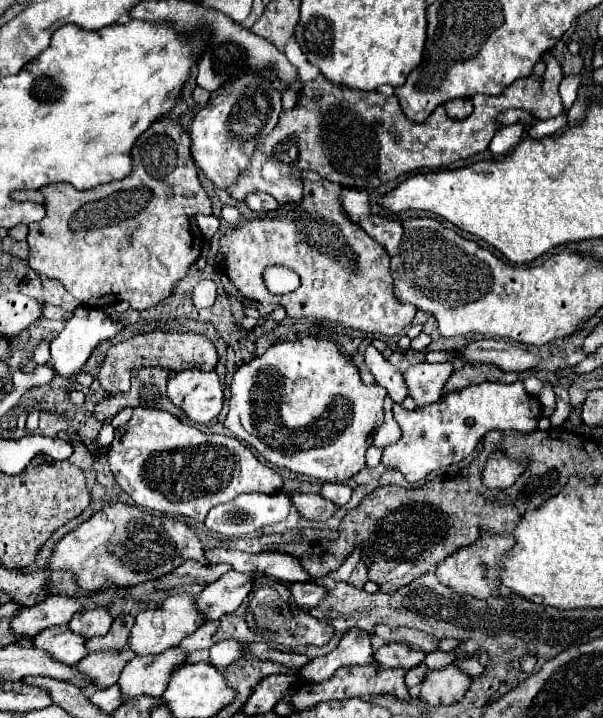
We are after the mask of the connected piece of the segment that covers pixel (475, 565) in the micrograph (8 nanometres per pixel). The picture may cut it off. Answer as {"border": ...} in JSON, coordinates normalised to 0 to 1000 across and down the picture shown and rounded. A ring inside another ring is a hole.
{"border":[[[803,744],[796,752],[789,752],[783,760],[766,763],[763,769],[753,769],[750,774],[743,774],[736,783],[726,786],[723,791],[723,802],[726,808],[763,825],[763,827],[776,827],[776,830],[789,830],[789,833],[803,833],[809,836],[809,830],[833,830],[833,833],[849,833],[849,825],[839,825],[839,830],[833,827],[829,816],[833,816],[833,805],[829,805],[829,777],[846,769],[846,763],[852,763],[852,747],[816,747],[816,744]]]}

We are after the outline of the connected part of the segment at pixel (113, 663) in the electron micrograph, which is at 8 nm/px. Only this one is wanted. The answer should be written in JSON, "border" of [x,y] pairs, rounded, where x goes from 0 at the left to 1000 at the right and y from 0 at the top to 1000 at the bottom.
{"border":[[[199,905],[199,908],[159,908],[159,911],[146,911],[139,914],[139,919],[133,919],[133,925],[126,925],[123,930],[143,942],[149,947],[149,955],[159,961],[172,961],[182,958],[186,953],[192,953],[206,925],[222,916],[219,905]]]}

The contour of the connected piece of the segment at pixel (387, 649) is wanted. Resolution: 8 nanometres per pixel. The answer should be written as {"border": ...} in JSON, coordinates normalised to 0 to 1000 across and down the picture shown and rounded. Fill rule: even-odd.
{"border":[[[640,897],[620,911],[620,919],[633,930],[670,930],[670,933],[680,933],[680,930],[693,928],[703,919],[703,914],[706,914],[703,908],[683,905],[673,897]]]}

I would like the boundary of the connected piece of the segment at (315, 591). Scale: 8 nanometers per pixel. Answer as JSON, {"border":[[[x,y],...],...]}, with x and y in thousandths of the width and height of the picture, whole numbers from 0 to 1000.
{"border":[[[501,811],[501,813],[481,813],[478,816],[491,841],[504,850],[504,852],[514,852],[517,847],[524,847],[534,836],[541,836],[544,830],[544,822],[524,811]]]}

